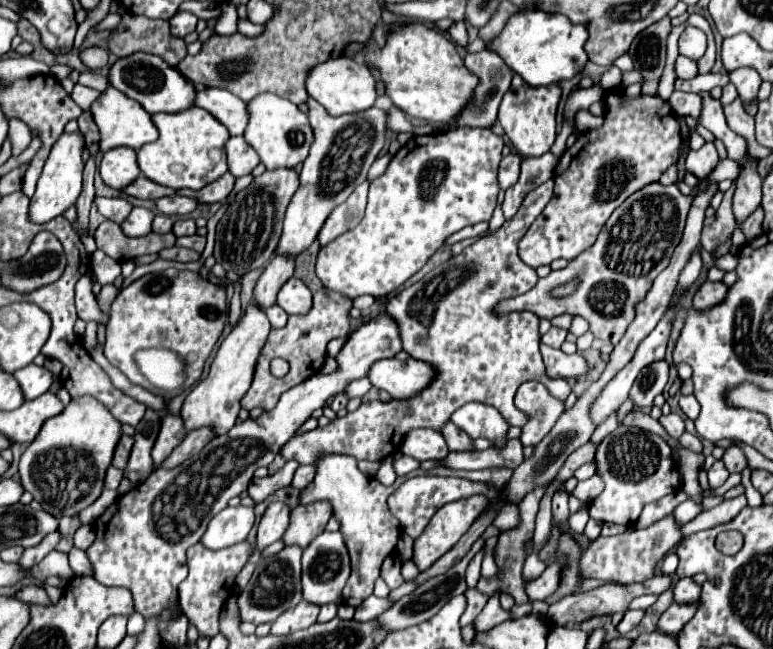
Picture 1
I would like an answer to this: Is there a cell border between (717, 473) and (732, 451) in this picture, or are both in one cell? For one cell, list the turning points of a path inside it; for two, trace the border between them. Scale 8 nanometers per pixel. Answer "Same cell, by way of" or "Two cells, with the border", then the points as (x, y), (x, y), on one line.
Two cells, with the border (721, 460), (724, 462), (726, 469), (728, 469), (728, 471), (731, 474)

